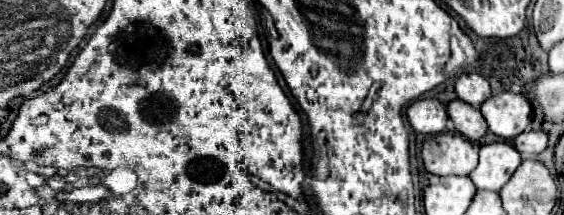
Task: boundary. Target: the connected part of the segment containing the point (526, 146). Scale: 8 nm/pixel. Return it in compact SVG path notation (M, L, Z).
M525 131L515 139L515 149L521 155L539 155L547 147L547 135L543 131Z

